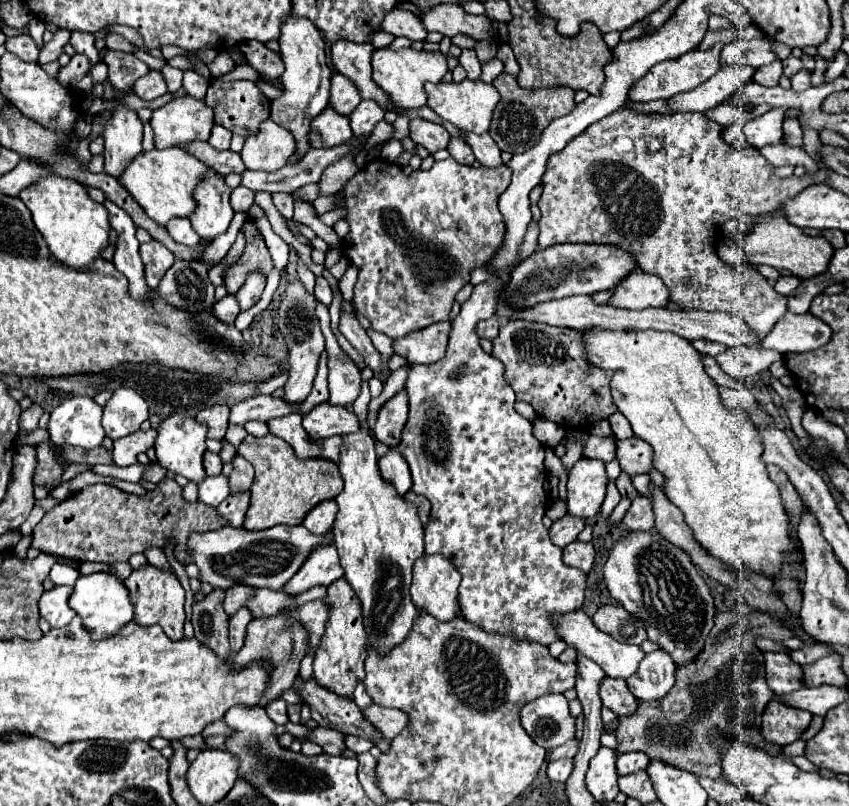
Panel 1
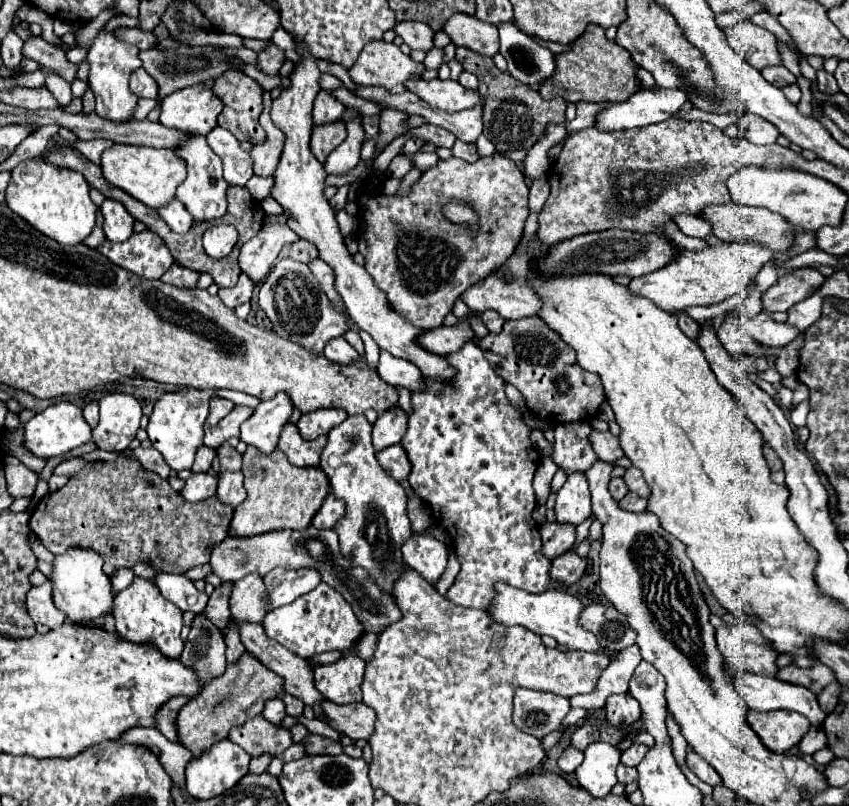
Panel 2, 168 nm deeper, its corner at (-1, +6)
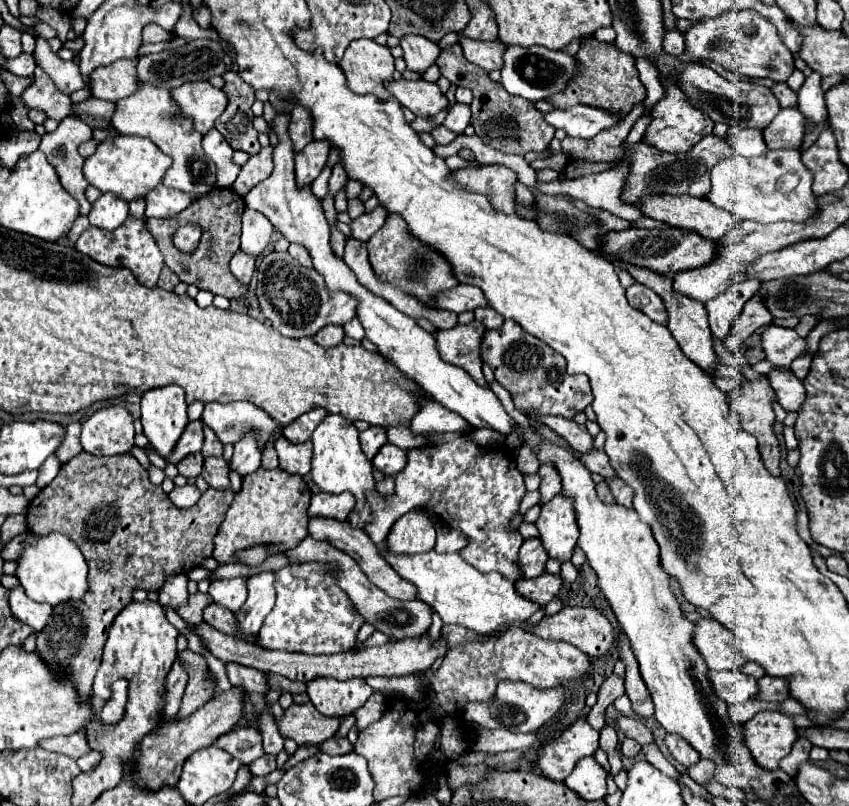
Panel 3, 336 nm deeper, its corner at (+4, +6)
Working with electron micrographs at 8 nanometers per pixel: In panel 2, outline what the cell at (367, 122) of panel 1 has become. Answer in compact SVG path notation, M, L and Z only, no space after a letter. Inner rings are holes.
M355 119L347 123L347 141L343 141L329 157L325 163L327 173L349 173L361 159L359 151L363 145L363 129L361 129L361 119Z

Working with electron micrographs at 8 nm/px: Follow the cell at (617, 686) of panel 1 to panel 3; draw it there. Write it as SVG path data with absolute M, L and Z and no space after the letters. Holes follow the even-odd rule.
M620 715L620 717L616 719L616 725L618 725L618 729L620 729L626 737L638 741L640 745L646 745L646 743L652 743L652 741L654 741L654 739L652 739L652 731L650 731L644 723L636 723L636 721L630 719L630 717Z

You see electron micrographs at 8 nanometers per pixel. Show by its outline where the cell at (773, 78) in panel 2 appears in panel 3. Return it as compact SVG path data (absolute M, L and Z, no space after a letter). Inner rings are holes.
M776 81L776 83L770 87L770 91L776 95L776 99L778 99L778 103L780 103L782 107L794 107L794 105L796 105L796 93L794 93L784 81Z

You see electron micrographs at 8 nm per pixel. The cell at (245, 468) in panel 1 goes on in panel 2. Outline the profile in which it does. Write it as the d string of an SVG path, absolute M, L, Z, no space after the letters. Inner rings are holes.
M223 443L215 451L217 451L217 457L219 457L221 471L241 471L243 457L235 451L235 447L231 447L229 443Z

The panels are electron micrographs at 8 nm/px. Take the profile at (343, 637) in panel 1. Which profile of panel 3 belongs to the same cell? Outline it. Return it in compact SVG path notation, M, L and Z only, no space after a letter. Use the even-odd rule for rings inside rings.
M320 677L308 681L306 685L308 685L306 693L314 703L314 707L328 717L336 717L336 715L344 717L354 713L374 693L374 689L366 685L366 681L360 677L348 681Z

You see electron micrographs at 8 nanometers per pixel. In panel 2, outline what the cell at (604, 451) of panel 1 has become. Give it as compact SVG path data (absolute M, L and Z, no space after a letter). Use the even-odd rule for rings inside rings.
M587 421L557 425L551 459L567 475L585 471L589 465L597 461L597 455L591 449L591 443L587 439L589 431L591 431L591 425Z

